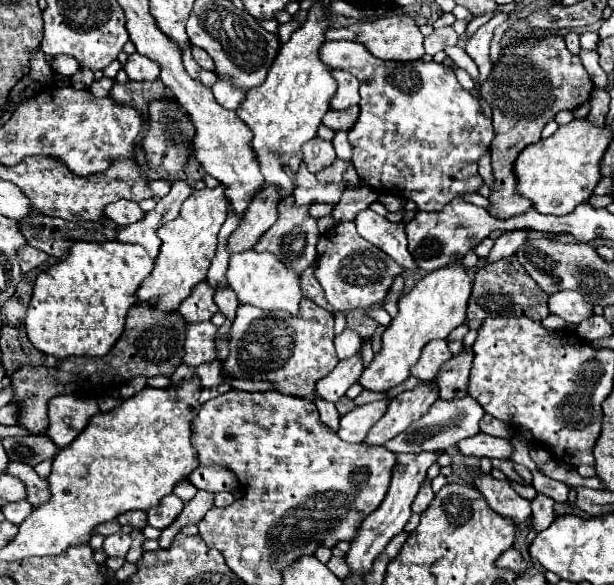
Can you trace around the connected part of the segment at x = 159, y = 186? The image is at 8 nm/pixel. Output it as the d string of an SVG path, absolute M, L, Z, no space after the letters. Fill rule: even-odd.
M160 178L160 180L152 180L152 182L150 182L150 188L154 190L156 198L166 196L166 194L170 192L170 186L172 186L172 182L170 182L168 178Z

